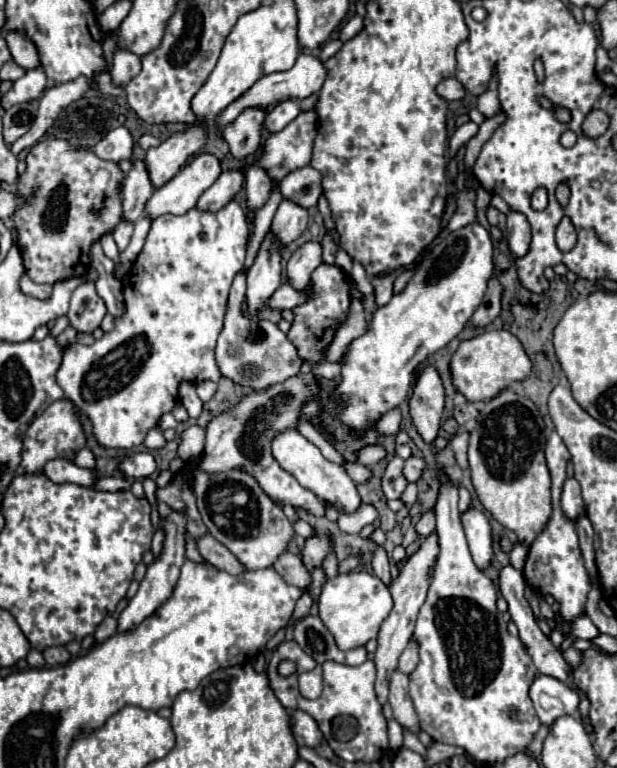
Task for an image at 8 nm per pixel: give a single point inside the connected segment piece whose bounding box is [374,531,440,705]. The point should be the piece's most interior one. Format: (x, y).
(408, 590)

